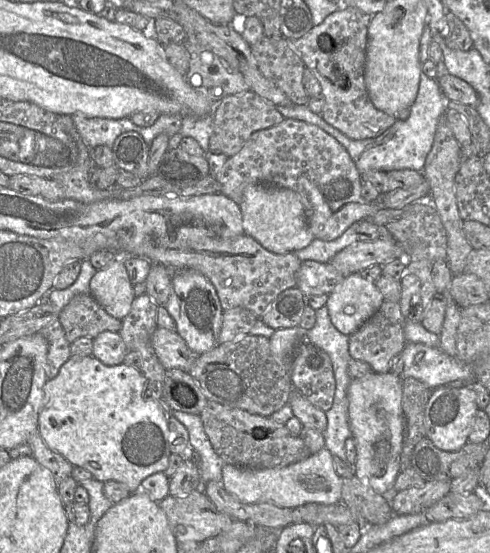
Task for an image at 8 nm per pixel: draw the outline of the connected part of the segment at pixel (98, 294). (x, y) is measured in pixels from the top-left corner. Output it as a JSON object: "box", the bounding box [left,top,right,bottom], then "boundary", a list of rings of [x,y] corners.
{"box":[89,255,136,318],"boundary":[[[116,255],[105,268],[97,270],[90,280],[89,294],[114,318],[127,316],[136,296],[122,258]]]}

